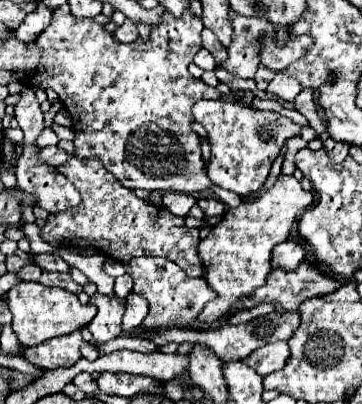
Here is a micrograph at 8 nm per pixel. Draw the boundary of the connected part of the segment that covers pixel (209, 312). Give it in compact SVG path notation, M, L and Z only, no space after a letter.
M279 175L273 187L259 193L253 201L241 201L239 207L227 209L221 221L211 229L211 233L199 243L199 257L207 267L207 283L217 291L217 299L209 301L201 315L199 323L211 325L221 321L231 313L233 303L241 297L253 293L265 283L265 277L271 271L271 251L277 243L289 239L291 227L301 211L313 203L313 193L305 191L293 175Z

